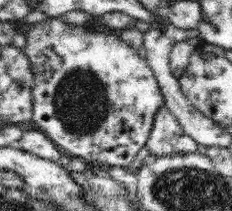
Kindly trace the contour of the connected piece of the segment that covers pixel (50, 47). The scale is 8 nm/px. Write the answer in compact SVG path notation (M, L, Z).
M46 17L40 23L32 23L25 33L25 44L20 50L28 56L30 62L30 72L34 78L34 87L32 87L32 127L44 133L57 147L64 153L70 156L80 157L88 166L112 166L117 172L121 172L124 167L128 167L134 161L134 157L145 143L148 142L152 123L154 123L154 115L158 111L158 107L165 105L158 80L154 72L147 64L147 60L140 56L140 53L135 47L122 41L113 32L103 33L94 30L85 29L80 25L70 25L64 17Z

